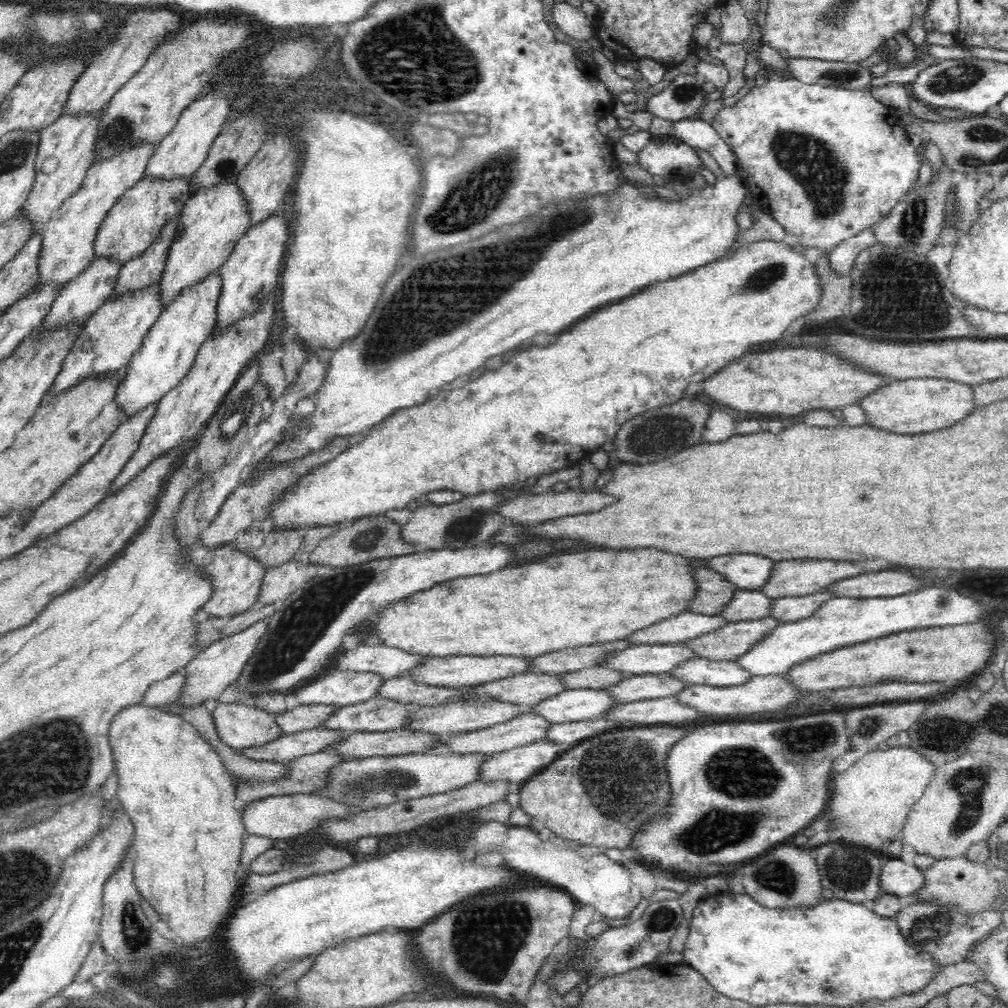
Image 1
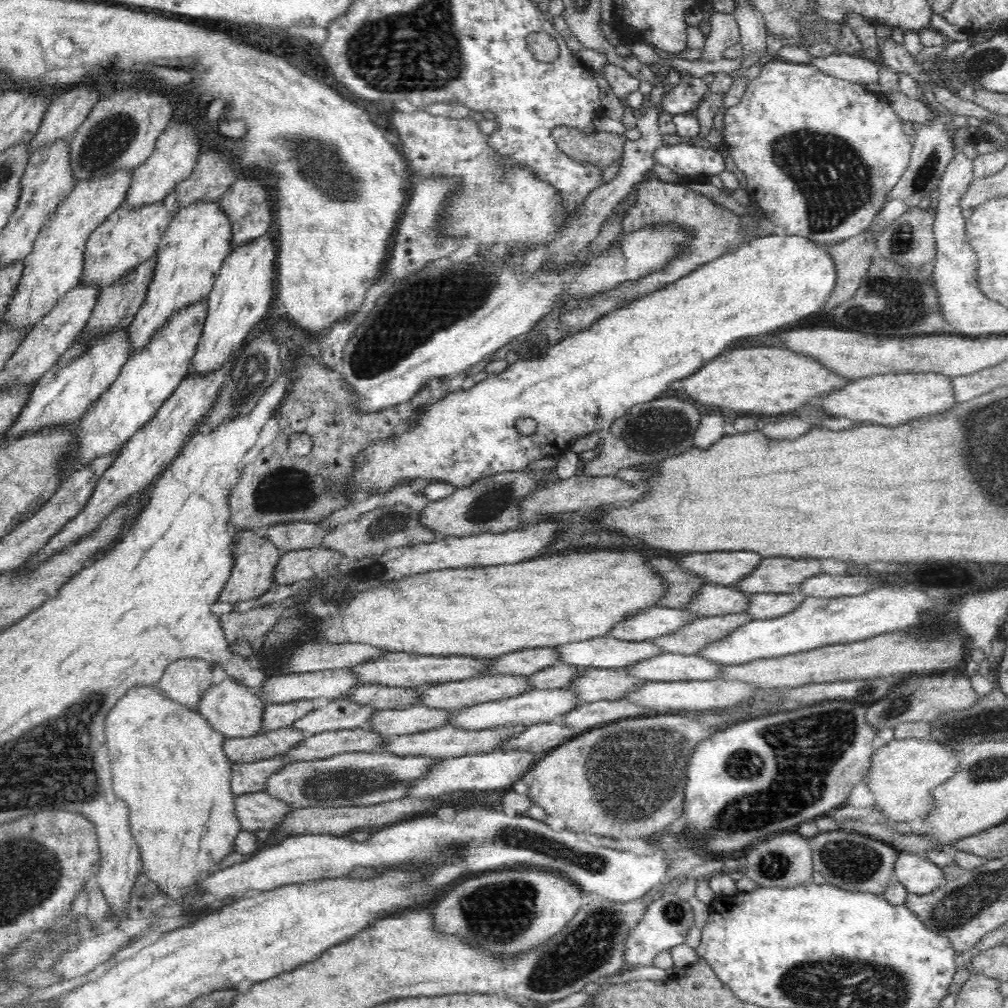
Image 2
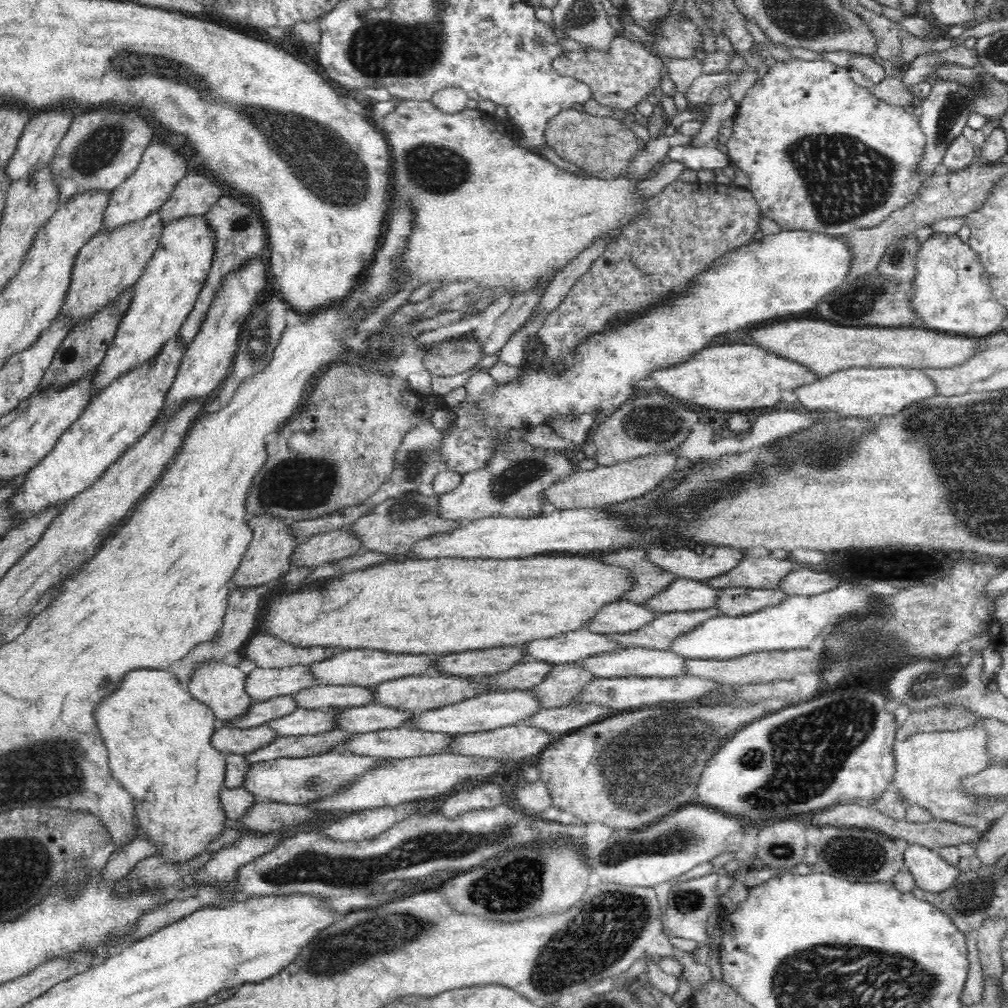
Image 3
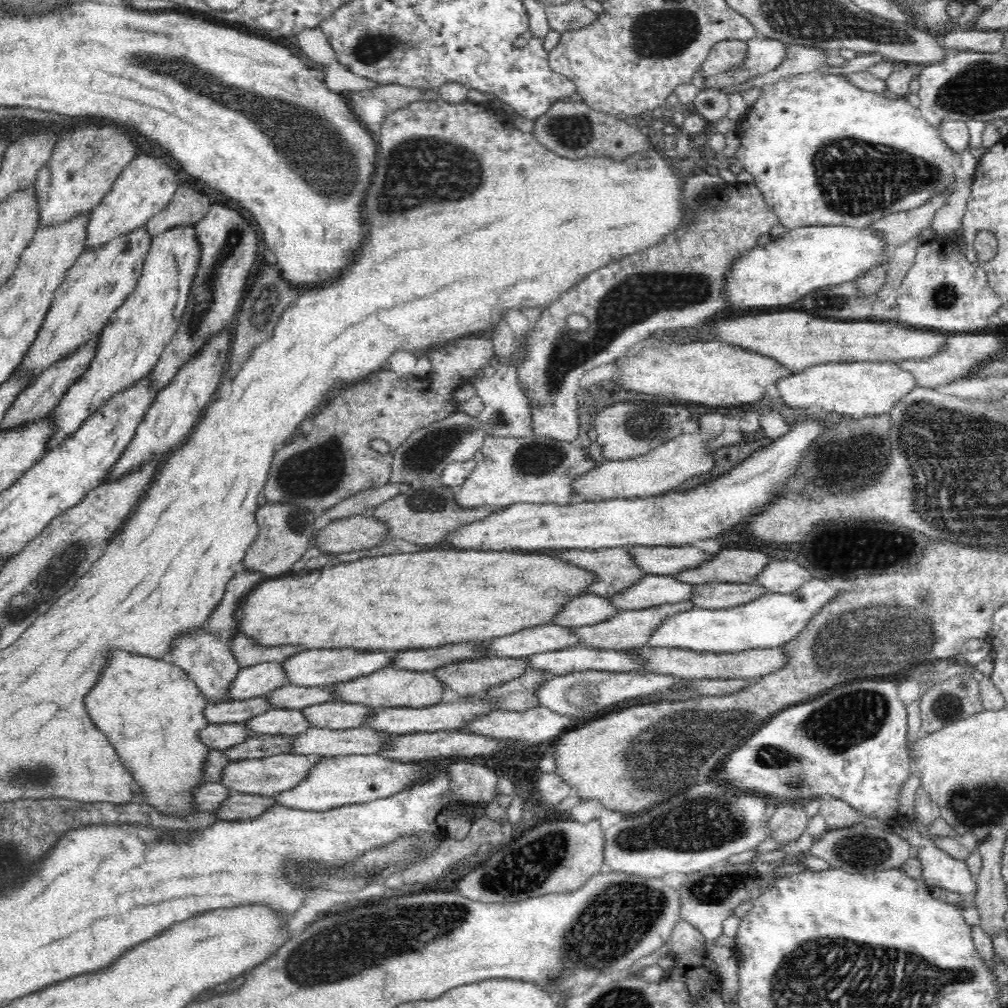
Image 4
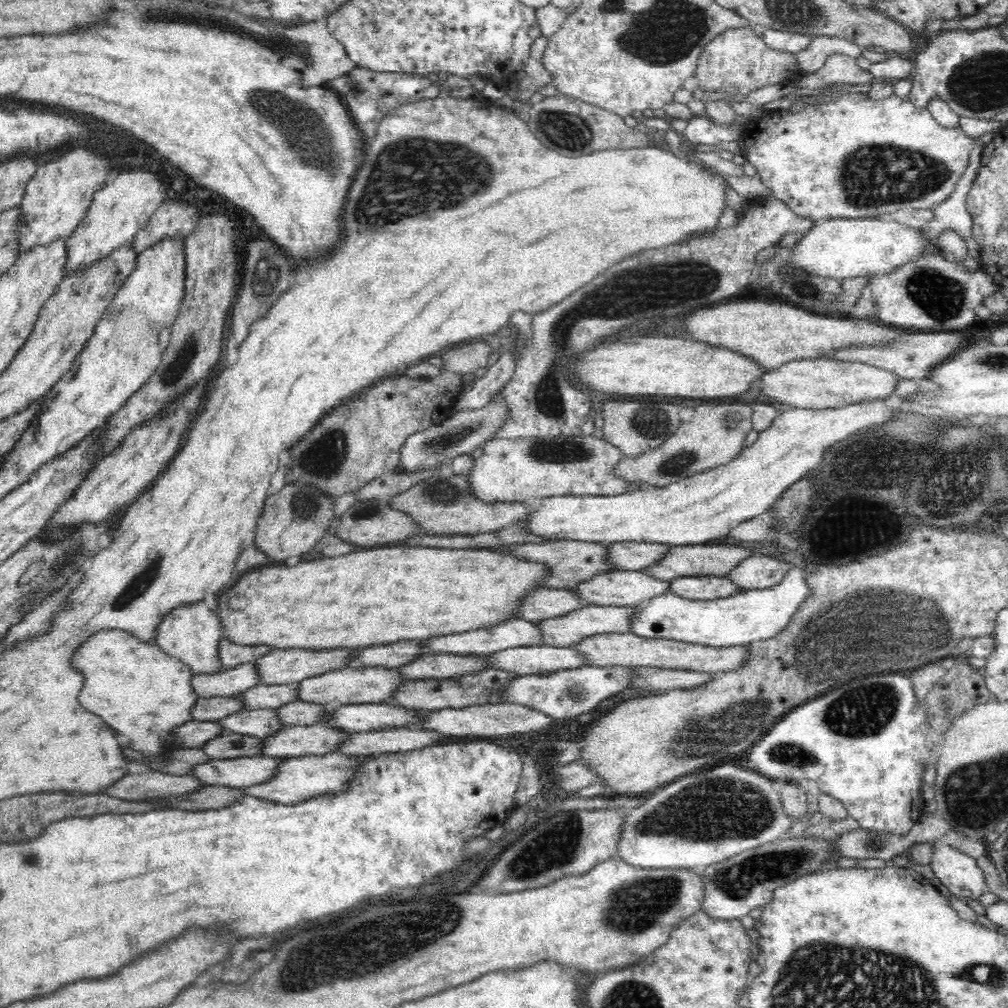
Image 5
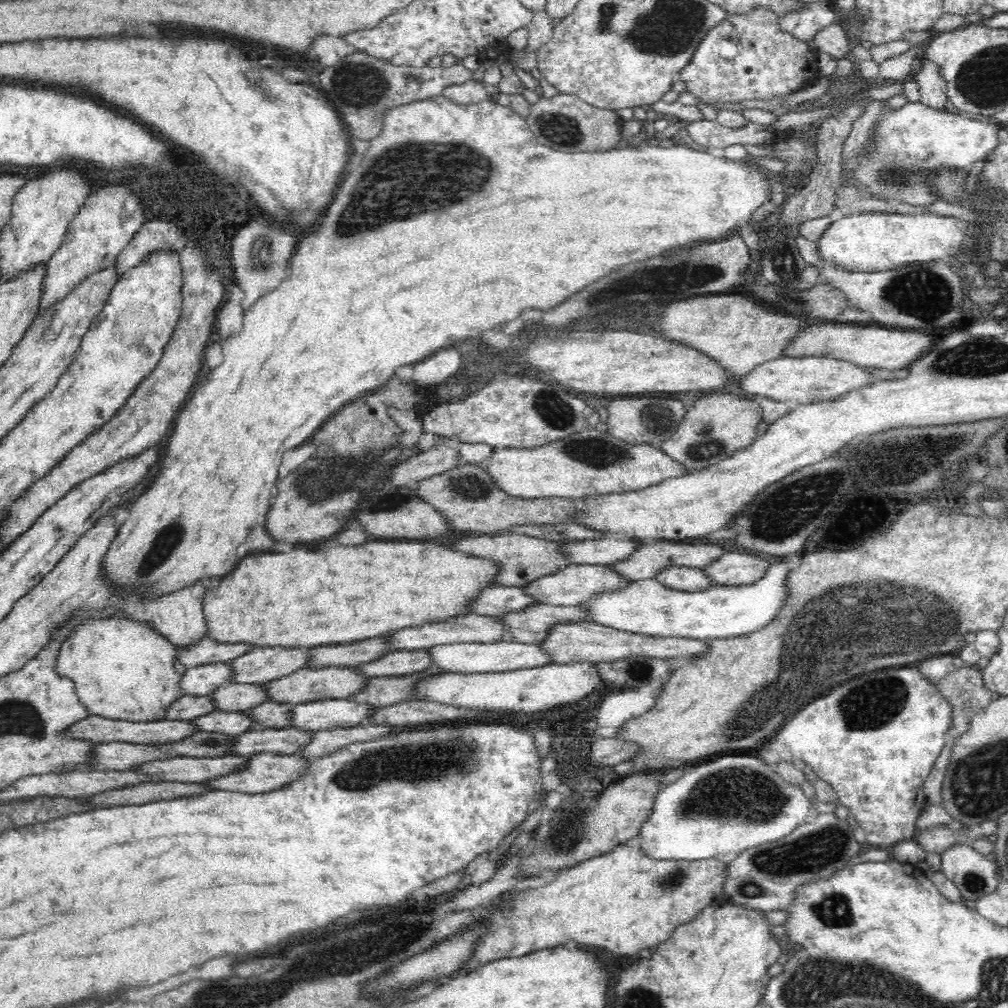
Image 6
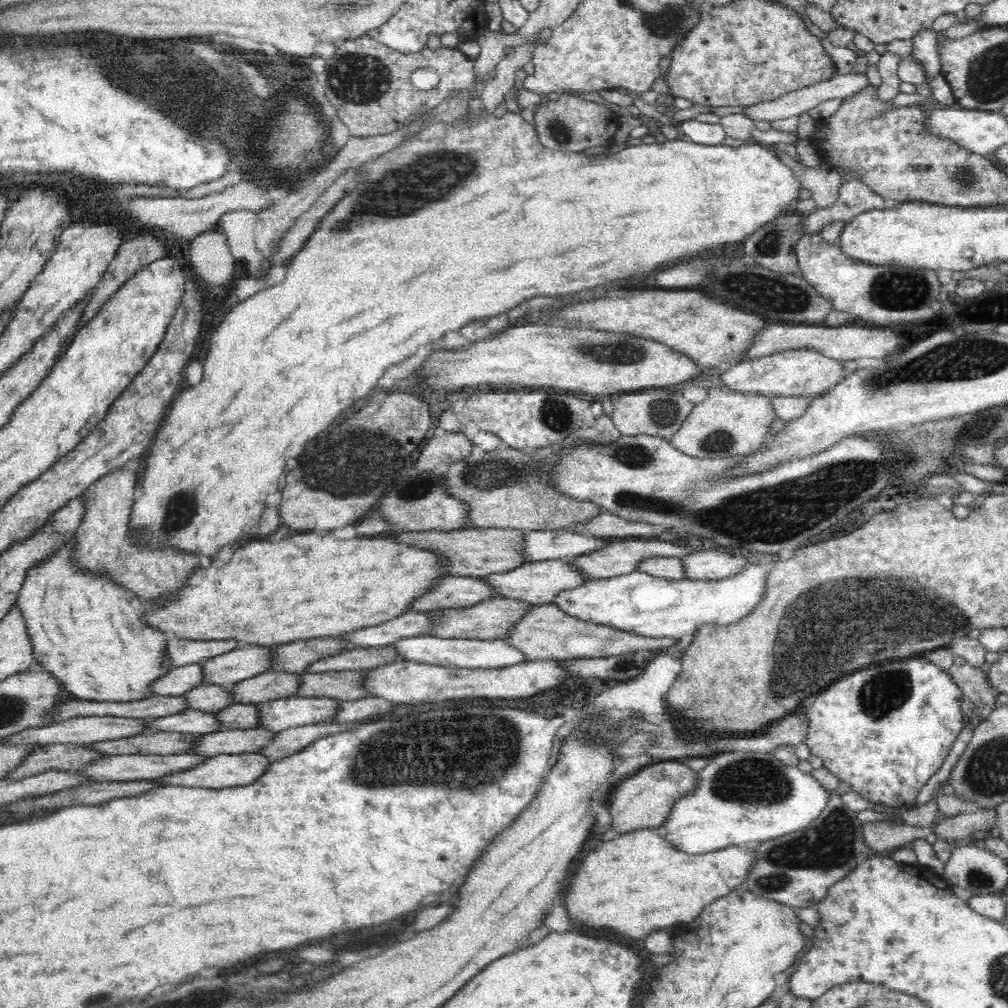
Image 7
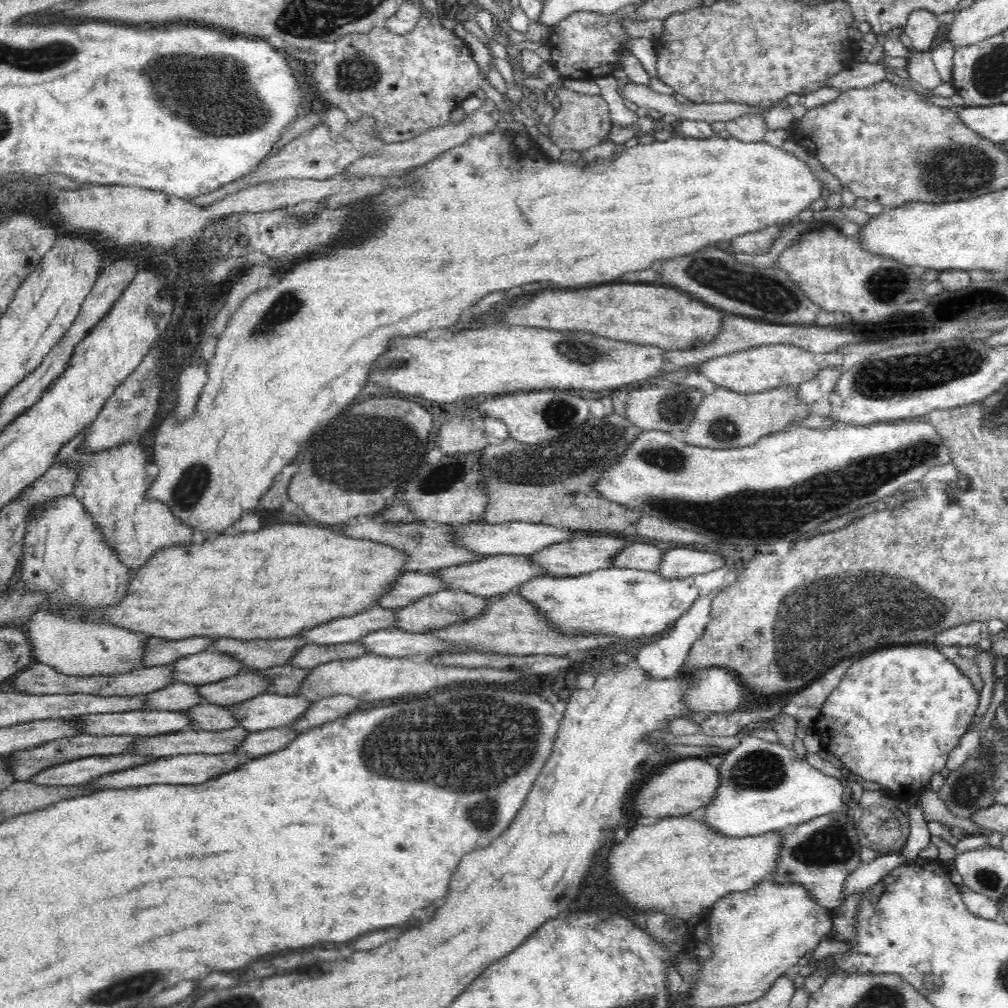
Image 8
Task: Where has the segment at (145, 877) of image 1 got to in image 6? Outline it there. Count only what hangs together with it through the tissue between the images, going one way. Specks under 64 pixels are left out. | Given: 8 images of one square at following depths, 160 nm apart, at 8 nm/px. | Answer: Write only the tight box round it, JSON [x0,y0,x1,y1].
[57,610,187,723]

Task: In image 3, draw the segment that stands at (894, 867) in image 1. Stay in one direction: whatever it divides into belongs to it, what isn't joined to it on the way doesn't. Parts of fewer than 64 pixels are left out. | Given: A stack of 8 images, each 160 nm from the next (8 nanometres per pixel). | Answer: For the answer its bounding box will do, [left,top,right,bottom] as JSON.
[904,843,962,892]

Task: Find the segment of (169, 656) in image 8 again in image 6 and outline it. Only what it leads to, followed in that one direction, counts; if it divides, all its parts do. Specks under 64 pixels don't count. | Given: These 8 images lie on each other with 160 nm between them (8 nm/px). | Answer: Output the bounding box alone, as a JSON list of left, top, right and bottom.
[176,636,256,669]

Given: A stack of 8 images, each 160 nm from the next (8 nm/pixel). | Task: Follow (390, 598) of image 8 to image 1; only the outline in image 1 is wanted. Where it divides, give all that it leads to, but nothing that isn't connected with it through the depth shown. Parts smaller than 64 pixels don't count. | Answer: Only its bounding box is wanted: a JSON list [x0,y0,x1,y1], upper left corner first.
[625,612,728,644]

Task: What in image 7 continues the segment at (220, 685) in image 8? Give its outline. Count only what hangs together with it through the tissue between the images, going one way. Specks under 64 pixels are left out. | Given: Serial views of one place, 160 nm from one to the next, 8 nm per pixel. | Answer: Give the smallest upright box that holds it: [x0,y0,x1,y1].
[229,671,301,704]

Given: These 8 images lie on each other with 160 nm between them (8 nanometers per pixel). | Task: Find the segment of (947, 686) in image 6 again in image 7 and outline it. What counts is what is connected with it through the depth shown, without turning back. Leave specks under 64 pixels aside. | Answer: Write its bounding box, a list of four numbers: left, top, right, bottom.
[947,663,998,728]

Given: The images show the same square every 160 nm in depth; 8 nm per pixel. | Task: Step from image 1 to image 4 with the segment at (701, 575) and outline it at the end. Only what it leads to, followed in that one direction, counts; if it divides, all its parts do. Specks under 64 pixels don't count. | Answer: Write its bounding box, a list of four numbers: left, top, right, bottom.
[550,547,645,598]

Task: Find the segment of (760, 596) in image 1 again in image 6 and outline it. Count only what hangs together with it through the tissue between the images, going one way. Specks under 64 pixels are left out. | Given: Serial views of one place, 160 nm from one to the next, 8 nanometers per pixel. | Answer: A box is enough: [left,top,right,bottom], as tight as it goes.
[521,564,634,606]

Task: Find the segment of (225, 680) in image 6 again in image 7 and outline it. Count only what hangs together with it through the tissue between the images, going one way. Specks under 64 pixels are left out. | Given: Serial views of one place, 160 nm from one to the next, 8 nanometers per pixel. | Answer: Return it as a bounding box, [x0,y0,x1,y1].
[153,663,204,696]

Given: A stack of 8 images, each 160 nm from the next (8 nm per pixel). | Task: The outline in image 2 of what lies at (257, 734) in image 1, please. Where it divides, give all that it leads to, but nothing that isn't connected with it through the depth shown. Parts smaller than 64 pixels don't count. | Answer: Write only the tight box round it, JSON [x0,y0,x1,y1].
[198,678,266,739]

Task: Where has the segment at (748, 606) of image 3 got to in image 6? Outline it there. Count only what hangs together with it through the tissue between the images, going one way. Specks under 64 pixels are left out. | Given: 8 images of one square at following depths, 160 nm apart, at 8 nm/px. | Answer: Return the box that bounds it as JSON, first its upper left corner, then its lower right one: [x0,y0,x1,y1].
[655,567,714,591]

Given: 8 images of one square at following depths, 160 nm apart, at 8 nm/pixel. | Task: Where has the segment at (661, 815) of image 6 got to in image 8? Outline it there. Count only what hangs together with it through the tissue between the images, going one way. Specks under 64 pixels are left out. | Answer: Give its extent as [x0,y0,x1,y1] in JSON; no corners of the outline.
[695,733,847,838]

